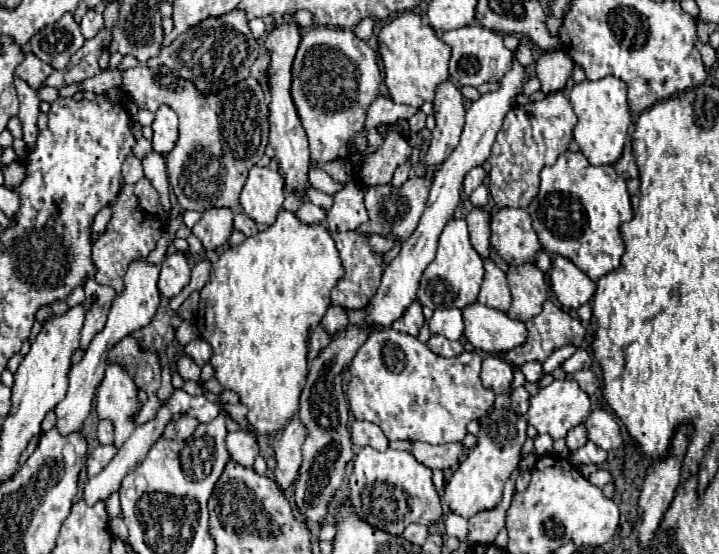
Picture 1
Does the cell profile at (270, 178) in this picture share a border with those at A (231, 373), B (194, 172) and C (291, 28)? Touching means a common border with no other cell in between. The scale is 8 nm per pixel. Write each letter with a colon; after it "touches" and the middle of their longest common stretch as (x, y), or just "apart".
A: touches (274, 221)
B: touches (239, 196)
C: touches (283, 178)

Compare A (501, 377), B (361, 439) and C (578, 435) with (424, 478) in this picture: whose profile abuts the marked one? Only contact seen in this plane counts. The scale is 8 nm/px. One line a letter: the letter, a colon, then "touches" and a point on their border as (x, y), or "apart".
A: apart
B: touches (372, 447)
C: apart

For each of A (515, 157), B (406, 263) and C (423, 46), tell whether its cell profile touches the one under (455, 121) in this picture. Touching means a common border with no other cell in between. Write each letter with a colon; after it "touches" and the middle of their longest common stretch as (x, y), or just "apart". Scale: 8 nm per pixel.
A: apart
B: touches (455, 146)
C: touches (435, 89)

